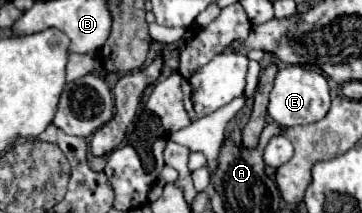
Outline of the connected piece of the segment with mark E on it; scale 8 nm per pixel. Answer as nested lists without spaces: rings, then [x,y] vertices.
[[[285,65],[275,79],[275,87],[269,97],[269,115],[279,125],[303,125],[323,119],[331,105],[329,85],[323,73],[311,71],[303,65]]]

